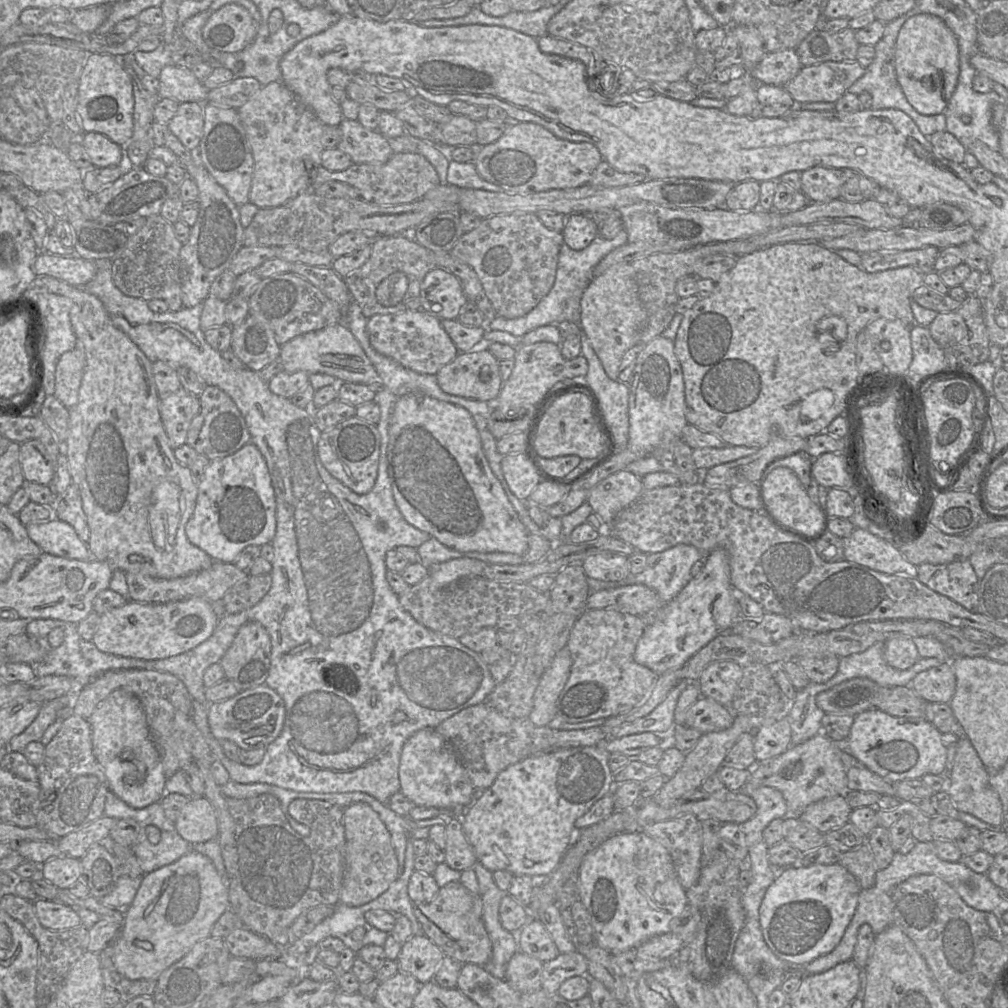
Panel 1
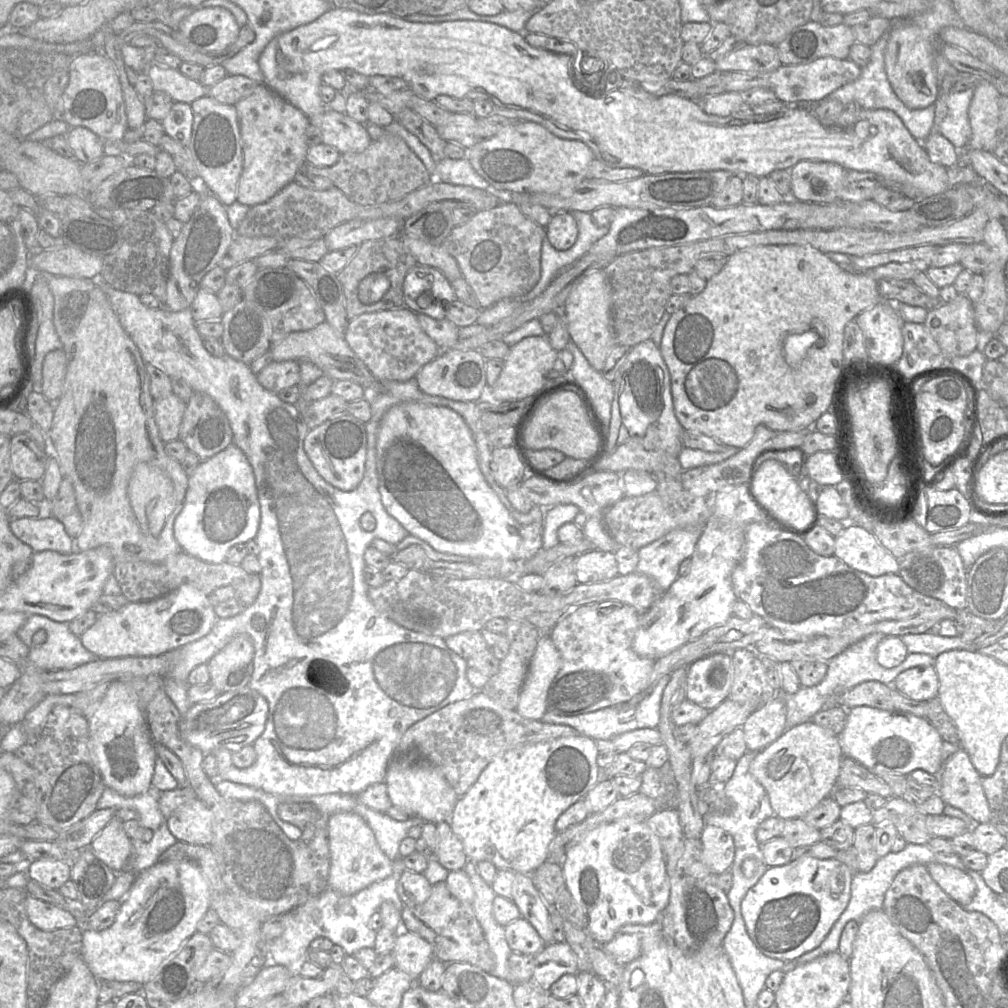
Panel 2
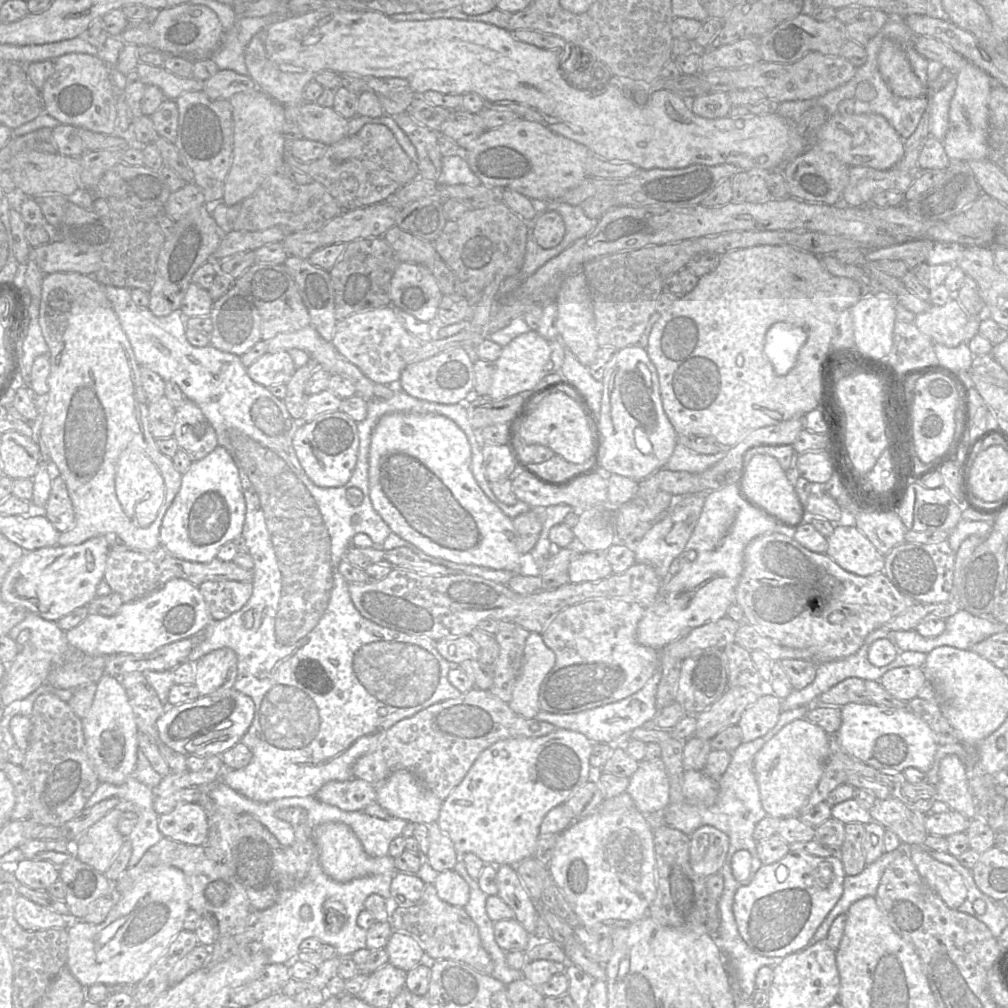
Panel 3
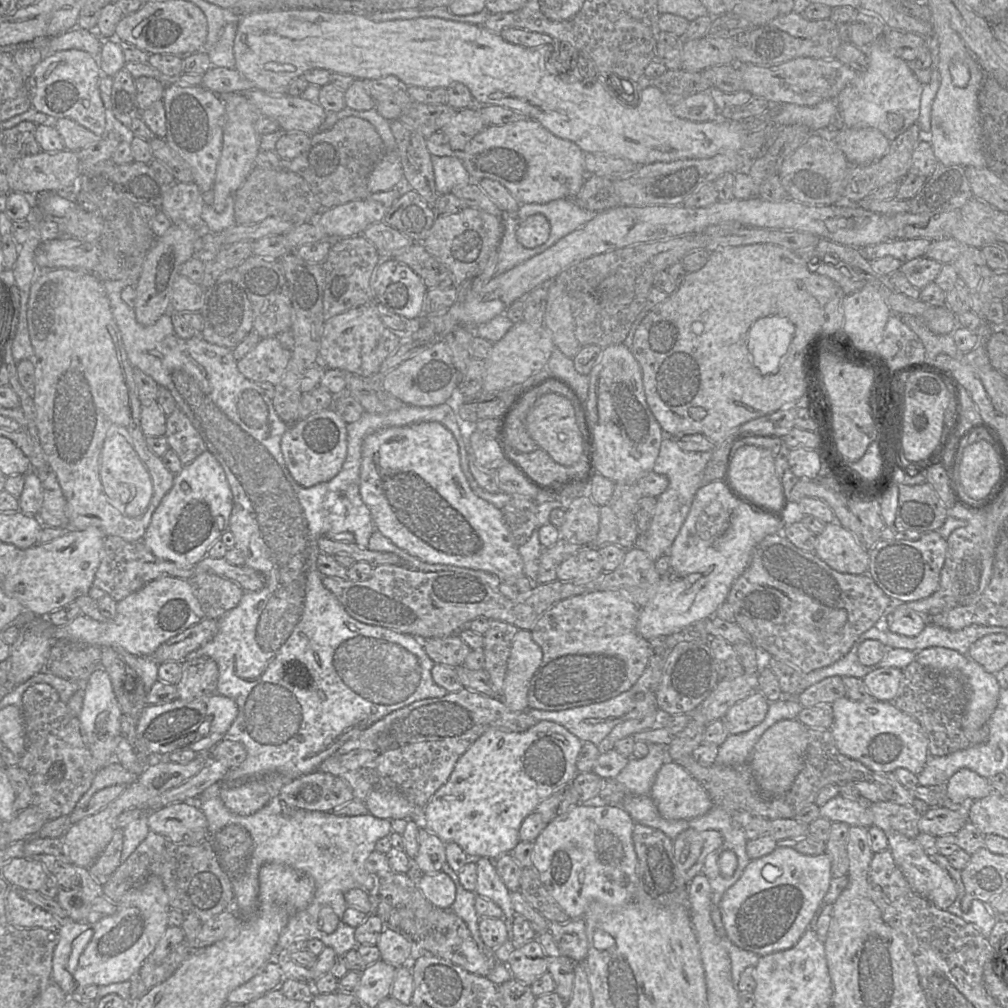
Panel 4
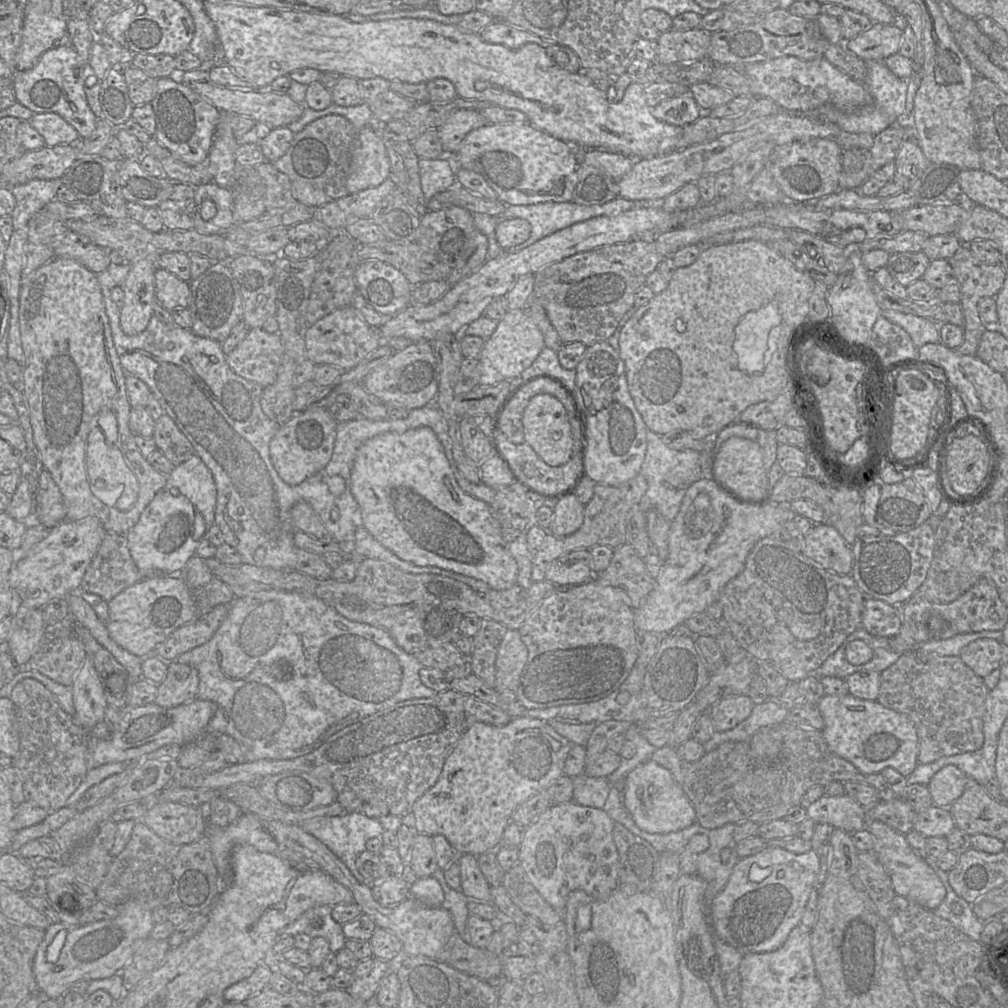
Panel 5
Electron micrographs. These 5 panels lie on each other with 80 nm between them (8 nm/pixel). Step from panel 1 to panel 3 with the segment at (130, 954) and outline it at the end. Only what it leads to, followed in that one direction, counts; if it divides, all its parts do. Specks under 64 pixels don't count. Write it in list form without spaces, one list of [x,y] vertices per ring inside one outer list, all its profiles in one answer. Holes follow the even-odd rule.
[[[172,866],[145,869],[126,892],[118,893],[115,905],[100,924],[70,918],[67,931],[67,969],[83,987],[104,984],[108,987],[133,987],[166,953],[191,910],[191,889],[184,873]]]

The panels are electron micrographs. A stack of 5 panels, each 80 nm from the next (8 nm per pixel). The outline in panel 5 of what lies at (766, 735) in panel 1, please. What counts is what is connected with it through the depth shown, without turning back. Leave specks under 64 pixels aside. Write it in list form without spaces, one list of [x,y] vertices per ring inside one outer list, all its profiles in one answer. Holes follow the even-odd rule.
[[[729,695],[712,705],[707,713],[716,731],[724,732],[746,720],[754,706],[755,703],[747,695]]]

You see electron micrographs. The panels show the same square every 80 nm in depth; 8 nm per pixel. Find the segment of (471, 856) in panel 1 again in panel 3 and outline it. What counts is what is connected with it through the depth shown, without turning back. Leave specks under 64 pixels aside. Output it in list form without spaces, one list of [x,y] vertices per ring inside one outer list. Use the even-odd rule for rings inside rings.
[[[436,823],[429,825],[429,847],[426,862],[436,871],[453,870],[458,852],[452,840]]]

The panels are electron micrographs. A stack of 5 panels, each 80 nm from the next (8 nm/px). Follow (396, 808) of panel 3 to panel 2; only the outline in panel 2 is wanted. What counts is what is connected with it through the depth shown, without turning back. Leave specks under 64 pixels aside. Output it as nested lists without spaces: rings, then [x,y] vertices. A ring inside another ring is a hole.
[[[397,758],[390,763],[384,783],[392,807],[402,809],[412,818],[419,818],[427,823],[448,821],[460,797],[433,766],[404,762]]]

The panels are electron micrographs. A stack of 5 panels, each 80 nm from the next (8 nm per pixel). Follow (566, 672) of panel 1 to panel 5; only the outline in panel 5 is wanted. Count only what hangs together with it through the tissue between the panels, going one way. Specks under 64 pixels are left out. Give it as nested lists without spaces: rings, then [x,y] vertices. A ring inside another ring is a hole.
[[[508,629],[497,653],[495,690],[509,701],[517,700],[517,688],[528,650],[518,630]]]

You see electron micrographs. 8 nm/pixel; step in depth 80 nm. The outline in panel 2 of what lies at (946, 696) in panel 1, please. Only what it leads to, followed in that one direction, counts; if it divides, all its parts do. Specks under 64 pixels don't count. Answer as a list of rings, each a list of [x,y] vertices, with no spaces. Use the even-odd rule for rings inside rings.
[[[933,665],[919,666],[901,672],[892,686],[909,699],[929,701],[937,698],[939,681]]]

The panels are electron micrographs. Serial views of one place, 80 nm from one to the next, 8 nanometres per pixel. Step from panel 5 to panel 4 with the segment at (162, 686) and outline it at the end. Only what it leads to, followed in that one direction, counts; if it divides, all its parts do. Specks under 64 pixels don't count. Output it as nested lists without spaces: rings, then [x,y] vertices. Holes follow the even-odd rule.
[[[209,657],[182,661],[182,676],[176,684],[178,699],[193,700],[216,692],[219,670]]]

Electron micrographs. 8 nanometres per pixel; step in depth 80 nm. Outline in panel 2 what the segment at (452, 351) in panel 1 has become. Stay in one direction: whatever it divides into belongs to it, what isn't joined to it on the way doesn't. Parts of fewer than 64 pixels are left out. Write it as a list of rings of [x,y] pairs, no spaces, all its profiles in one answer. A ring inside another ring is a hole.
[[[410,309],[364,313],[349,320],[344,338],[378,381],[413,379],[442,349],[421,328],[417,314]]]

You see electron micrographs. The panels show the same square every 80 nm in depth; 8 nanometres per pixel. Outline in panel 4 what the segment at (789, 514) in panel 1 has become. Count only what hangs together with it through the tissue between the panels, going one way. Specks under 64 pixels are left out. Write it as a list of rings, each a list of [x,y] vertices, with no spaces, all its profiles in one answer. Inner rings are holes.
[[[744,445],[736,449],[728,464],[726,477],[732,486],[755,502],[782,515],[788,515],[787,500],[783,486],[776,474],[774,457],[770,451],[755,445]]]

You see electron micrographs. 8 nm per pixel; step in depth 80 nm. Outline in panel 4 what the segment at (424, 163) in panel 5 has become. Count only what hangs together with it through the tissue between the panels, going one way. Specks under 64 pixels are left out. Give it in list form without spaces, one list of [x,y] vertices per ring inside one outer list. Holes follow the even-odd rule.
[[[432,155],[431,159],[435,185],[439,194],[449,193],[456,186],[474,184],[474,178],[457,156],[439,157]]]

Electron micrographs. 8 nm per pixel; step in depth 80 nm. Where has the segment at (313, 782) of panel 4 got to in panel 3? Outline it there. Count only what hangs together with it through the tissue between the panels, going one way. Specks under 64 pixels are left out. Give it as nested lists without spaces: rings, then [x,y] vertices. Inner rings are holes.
[[[359,780],[330,781],[314,795],[319,801],[345,811],[363,811],[376,800],[375,785]]]

